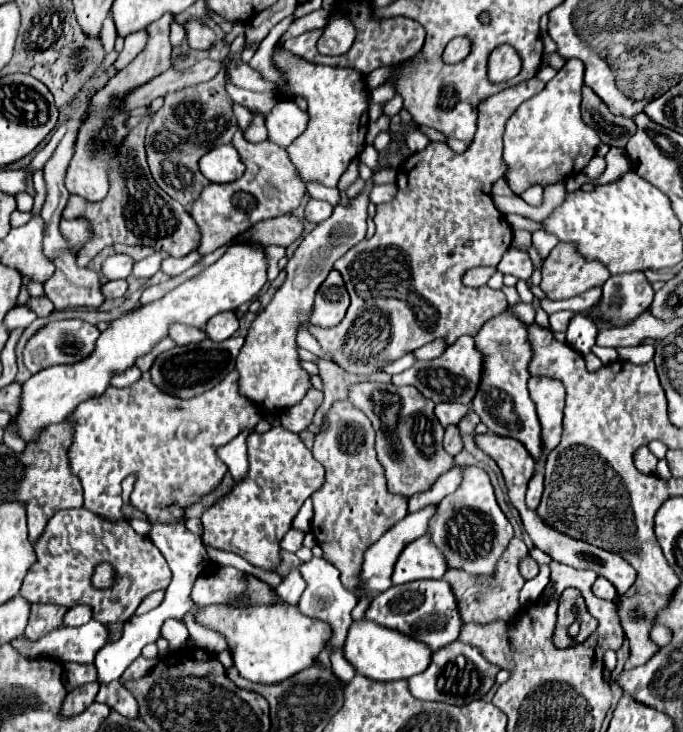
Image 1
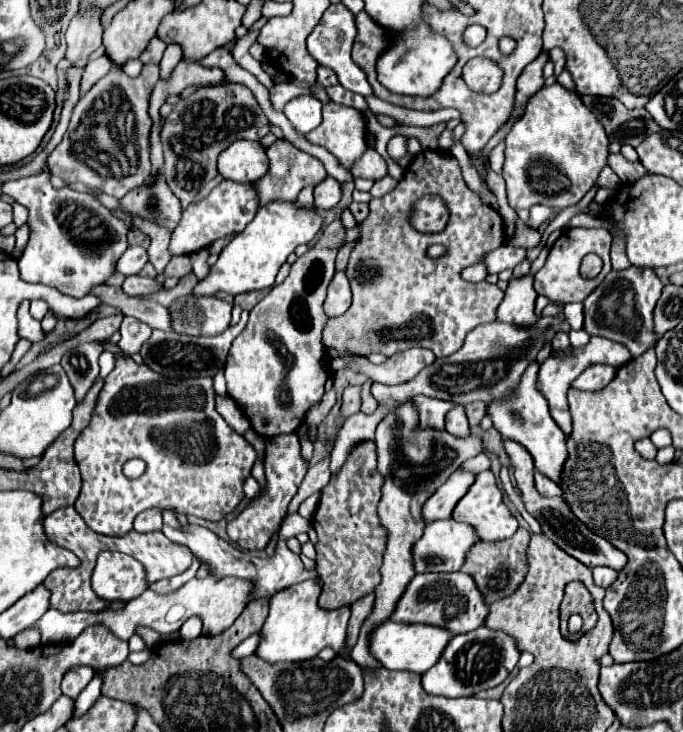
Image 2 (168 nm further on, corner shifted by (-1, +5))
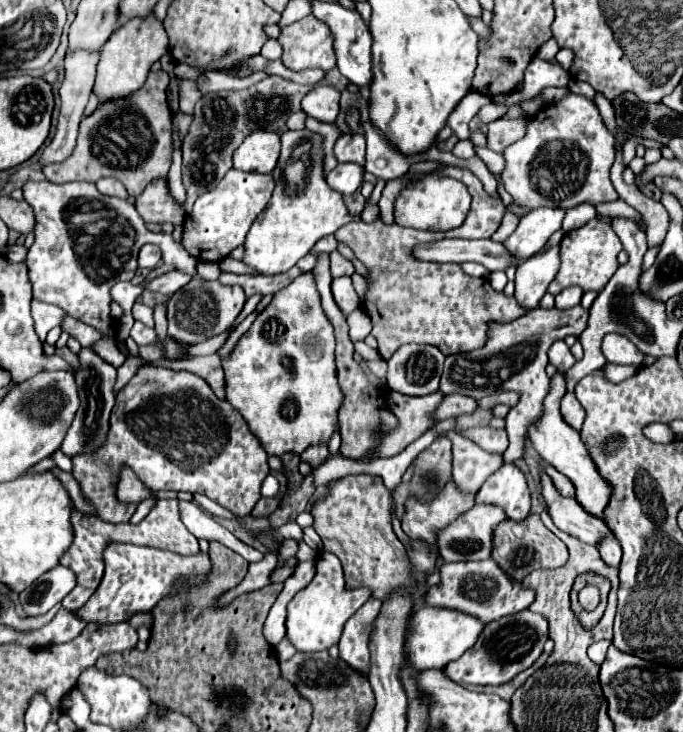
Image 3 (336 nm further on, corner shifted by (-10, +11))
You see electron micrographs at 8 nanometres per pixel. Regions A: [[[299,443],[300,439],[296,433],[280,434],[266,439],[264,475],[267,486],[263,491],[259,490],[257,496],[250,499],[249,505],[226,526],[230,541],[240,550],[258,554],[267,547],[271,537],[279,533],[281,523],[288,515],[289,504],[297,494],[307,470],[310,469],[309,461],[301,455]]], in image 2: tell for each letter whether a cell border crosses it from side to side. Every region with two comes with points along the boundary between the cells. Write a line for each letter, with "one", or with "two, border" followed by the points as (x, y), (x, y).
A: one

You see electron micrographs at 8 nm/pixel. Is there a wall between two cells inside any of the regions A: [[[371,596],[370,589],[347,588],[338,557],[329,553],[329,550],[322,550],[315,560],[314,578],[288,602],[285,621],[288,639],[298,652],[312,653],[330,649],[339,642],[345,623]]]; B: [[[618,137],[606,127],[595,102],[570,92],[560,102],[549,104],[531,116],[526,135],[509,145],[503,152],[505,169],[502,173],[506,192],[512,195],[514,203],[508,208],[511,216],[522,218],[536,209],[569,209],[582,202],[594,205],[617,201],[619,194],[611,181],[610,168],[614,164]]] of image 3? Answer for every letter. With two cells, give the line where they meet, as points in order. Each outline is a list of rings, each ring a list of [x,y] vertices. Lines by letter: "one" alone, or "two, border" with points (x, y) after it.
A: one
B: one

